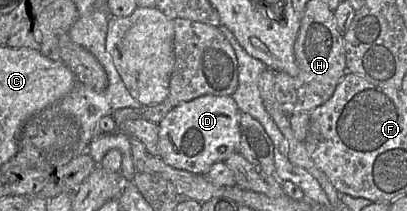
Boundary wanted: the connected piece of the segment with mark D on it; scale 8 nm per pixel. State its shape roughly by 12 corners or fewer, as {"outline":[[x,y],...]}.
{"outline":[[202,95],[158,123],[159,157],[195,174],[238,151],[231,95]]}

